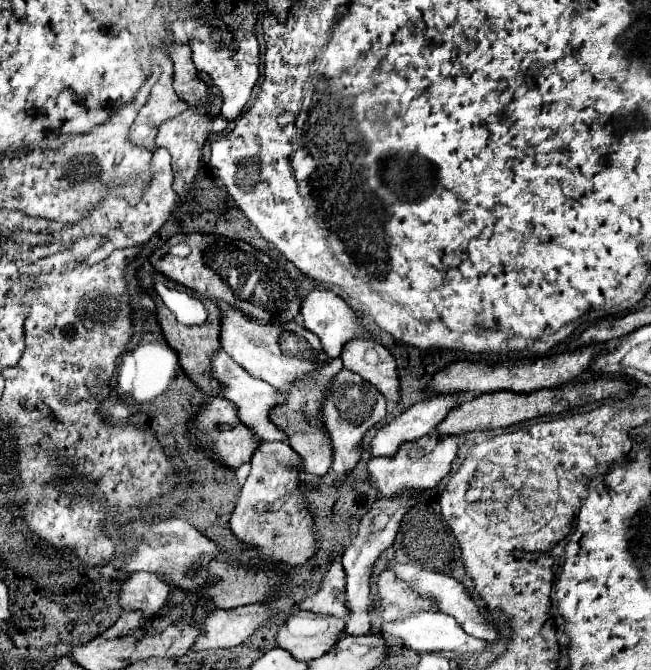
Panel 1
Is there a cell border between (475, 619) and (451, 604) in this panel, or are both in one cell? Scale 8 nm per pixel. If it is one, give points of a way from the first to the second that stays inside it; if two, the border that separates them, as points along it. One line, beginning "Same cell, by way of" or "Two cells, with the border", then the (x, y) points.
Same cell, by way of (463, 614)

